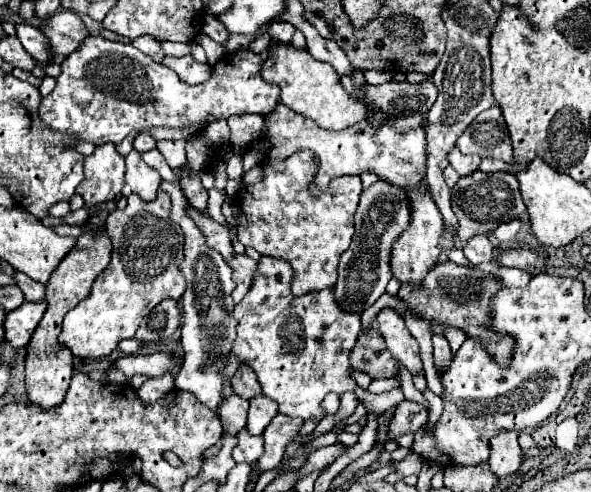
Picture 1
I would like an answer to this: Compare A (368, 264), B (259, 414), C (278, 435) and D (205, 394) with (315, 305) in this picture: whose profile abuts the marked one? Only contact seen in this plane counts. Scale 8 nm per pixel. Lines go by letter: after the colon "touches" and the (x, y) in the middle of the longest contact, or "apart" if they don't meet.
A: touches (339, 303)
B: touches (272, 400)
C: touches (291, 417)
D: touches (232, 343)

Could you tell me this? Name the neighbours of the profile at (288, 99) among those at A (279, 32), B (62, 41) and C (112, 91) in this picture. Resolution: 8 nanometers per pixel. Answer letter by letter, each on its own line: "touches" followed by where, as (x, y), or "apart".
A: touches (280, 41)
B: apart
C: touches (269, 82)

